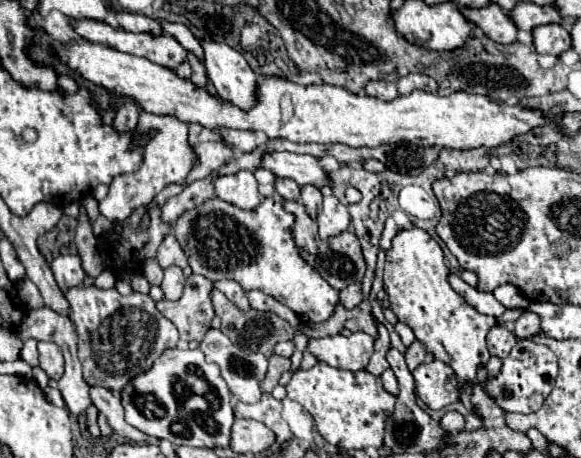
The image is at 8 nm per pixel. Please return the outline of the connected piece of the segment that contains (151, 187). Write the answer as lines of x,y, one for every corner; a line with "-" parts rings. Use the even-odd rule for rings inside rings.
142,113
134,129
134,137
138,135
148,137
144,145
144,161
138,171
124,173
112,179
108,197
100,201
100,213
106,219
126,219
136,207
148,205
170,183
186,185
186,177
196,163
196,151
188,143
188,125
178,121
176,117
160,117
160,115
-
148,131
156,131
156,133
148,135

